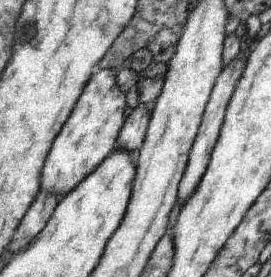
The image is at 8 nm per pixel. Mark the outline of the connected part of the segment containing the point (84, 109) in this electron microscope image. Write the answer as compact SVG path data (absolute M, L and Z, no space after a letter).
M108 68L96 69L96 72L86 84L82 95L78 98L70 117L52 143L39 176L39 191L56 198L62 198L74 190L83 179L90 176L109 154L116 150L116 142L125 122L124 110L126 106L126 92L123 92L117 84L117 71L114 69L108 70Z

